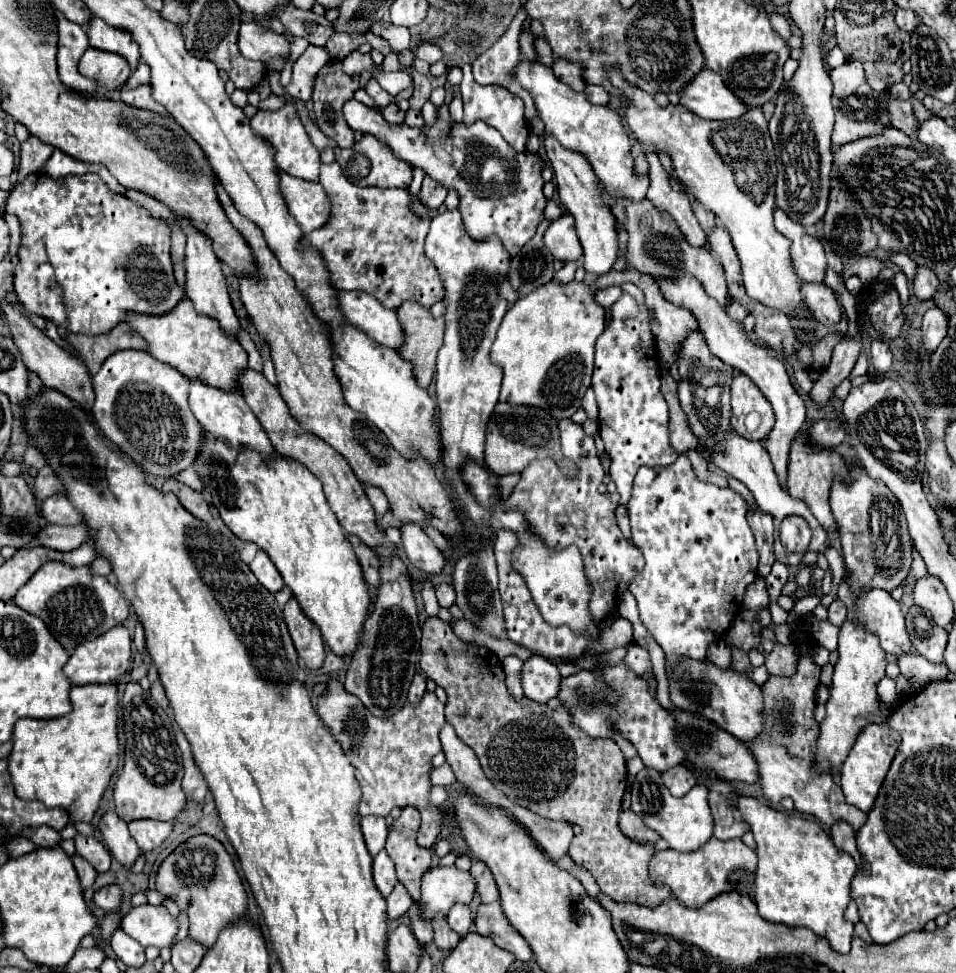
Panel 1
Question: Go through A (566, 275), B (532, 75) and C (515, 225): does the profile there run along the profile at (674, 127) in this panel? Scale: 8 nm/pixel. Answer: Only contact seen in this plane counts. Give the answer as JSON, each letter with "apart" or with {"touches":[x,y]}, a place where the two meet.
{"A":"apart","B":{"touches":[626,128]},"C":"apart"}

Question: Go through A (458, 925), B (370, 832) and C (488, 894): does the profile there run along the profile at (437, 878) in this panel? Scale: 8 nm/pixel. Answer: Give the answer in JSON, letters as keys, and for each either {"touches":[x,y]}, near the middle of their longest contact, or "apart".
{"A":{"touches":[454,905]},"B":"apart","C":{"touches":[473,880]}}

